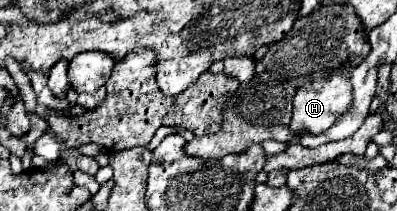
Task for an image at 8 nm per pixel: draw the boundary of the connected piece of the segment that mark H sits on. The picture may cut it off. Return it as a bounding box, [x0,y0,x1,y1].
[290,74,352,138]

